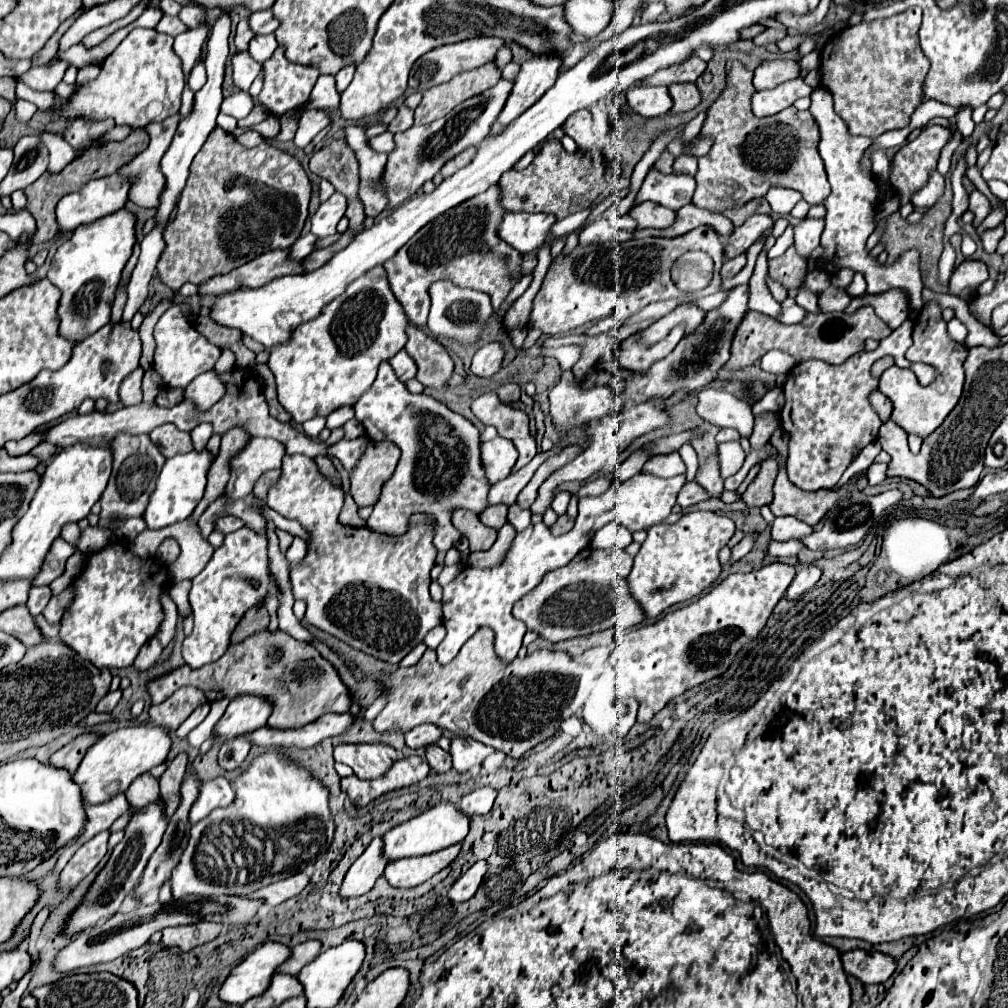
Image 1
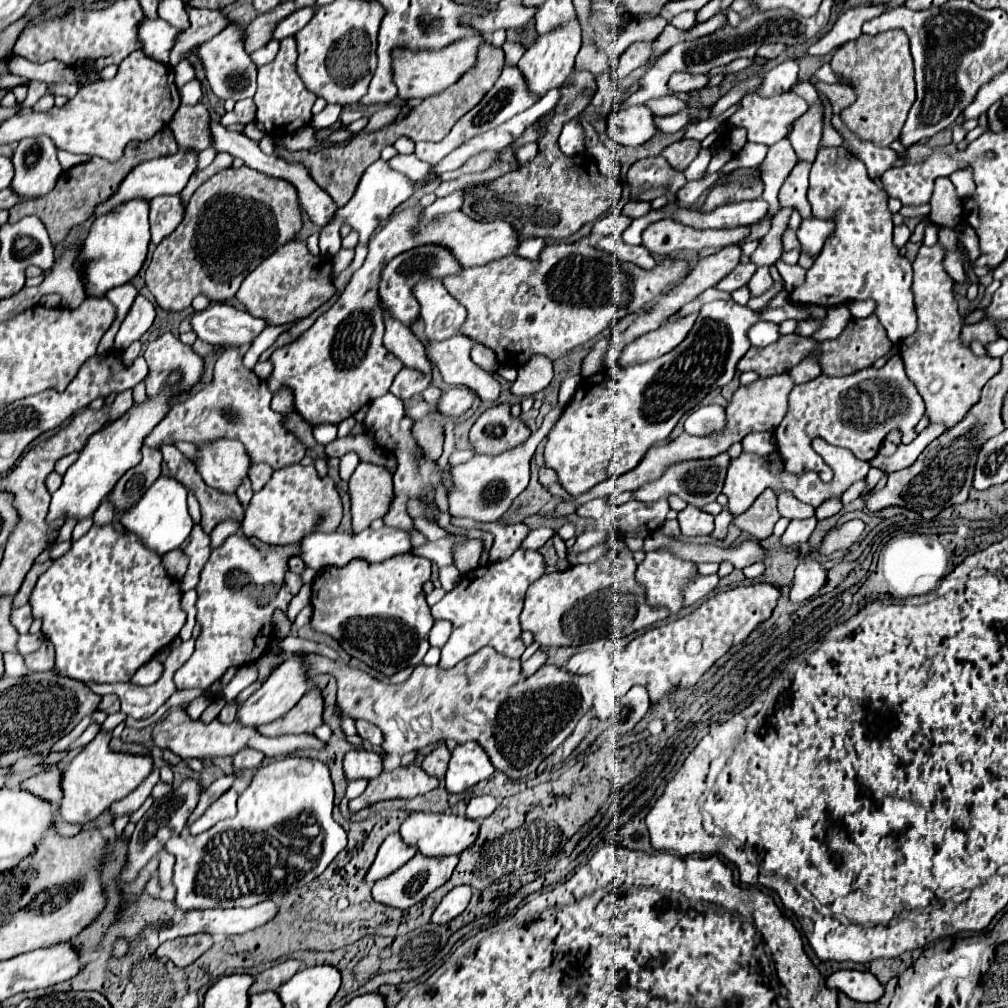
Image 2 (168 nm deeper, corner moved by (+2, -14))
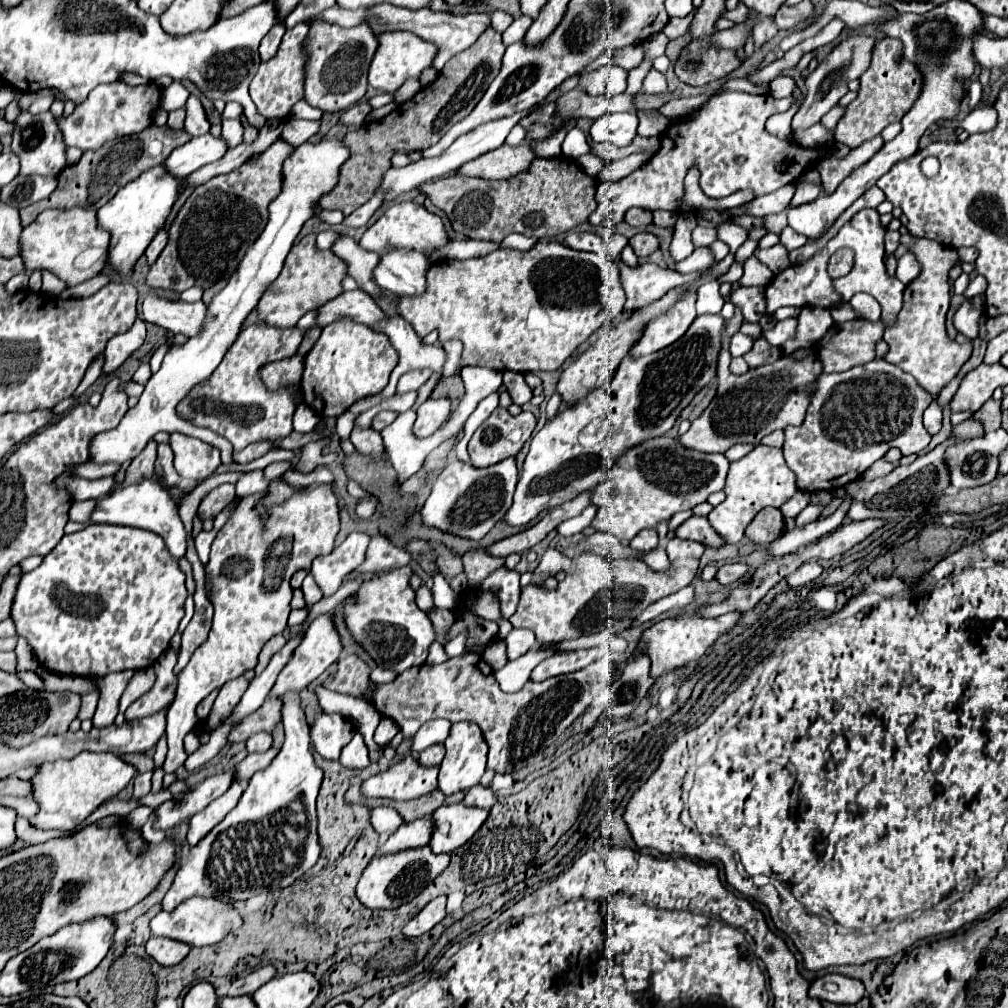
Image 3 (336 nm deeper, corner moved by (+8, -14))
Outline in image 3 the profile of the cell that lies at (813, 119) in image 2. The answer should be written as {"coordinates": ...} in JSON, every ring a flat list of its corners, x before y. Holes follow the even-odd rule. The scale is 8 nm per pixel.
{"coordinates":[[850,36,848,40,840,42,820,64,818,68,806,78,806,88,808,88,808,96,804,100,804,104,798,108,798,112,792,118,792,128,810,128,816,122,820,122,820,118,838,104,838,100,848,92,848,82,856,80,862,76,862,72,870,66,870,58,872,58,872,48,876,44,876,38,872,36]]}

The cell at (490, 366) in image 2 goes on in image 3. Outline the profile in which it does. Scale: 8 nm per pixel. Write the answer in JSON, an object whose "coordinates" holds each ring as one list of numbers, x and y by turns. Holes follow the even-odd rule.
{"coordinates":[[446,340,446,342,438,342,438,346,442,346,442,350,446,350,446,366,442,366,442,374,452,376,458,370,462,342,460,340]]}

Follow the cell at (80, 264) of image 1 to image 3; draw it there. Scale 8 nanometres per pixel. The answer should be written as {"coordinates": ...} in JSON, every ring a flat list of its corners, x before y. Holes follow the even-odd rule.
{"coordinates":[[162,164,154,166,146,172,142,172,136,180,126,184,114,200,110,200,106,206,98,210,98,226,108,230,112,234,110,240,110,252,108,252,108,264,114,266,120,274,130,274,134,262,144,254,148,244,152,242,154,234,164,228,166,218,178,200,178,194,182,192,180,178,172,176]]}

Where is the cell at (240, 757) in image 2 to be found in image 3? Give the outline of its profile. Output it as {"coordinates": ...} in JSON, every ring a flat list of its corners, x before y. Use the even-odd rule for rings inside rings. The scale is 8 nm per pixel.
{"coordinates":[[254,734,246,742,248,752,266,752,270,746,272,746,272,734]]}

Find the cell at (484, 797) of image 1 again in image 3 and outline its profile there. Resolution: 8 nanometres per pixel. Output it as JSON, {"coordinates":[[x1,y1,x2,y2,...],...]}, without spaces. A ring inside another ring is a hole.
{"coordinates":[[474,786,466,798,464,798,464,804,466,806,478,806,478,808,486,808,490,810,494,804,496,804,496,796,492,792,492,788,486,788,486,786]]}

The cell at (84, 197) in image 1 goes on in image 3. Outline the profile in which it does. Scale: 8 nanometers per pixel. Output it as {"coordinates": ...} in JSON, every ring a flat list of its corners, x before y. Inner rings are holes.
{"coordinates":[[196,136,190,142,186,142,184,146,176,148,164,162,164,166,178,178,186,178,192,172,196,172,198,168,216,162,218,158,222,158,228,150,228,144,222,136]]}

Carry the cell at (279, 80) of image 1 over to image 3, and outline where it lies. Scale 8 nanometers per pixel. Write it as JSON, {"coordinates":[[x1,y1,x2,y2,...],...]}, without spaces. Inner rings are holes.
{"coordinates":[[300,22,294,28,286,30,282,44,278,48,278,54,262,62,252,84,250,84,250,98,254,100,258,112,264,118,288,118,292,106,304,98,304,80,306,80,306,62,308,62,308,52,304,50,304,40,308,36,308,24]]}

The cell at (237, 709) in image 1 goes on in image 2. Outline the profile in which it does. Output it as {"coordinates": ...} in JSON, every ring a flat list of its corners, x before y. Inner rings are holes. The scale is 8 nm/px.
{"coordinates":[[300,652,282,662,274,672,272,676,246,700,238,706,238,712,236,712,236,720,242,724,242,726,250,726,250,728,258,728,258,726,264,726,268,722,274,722,276,718,282,718,302,696,304,692,308,690,308,684,306,684,306,668,302,666,300,662]]}

